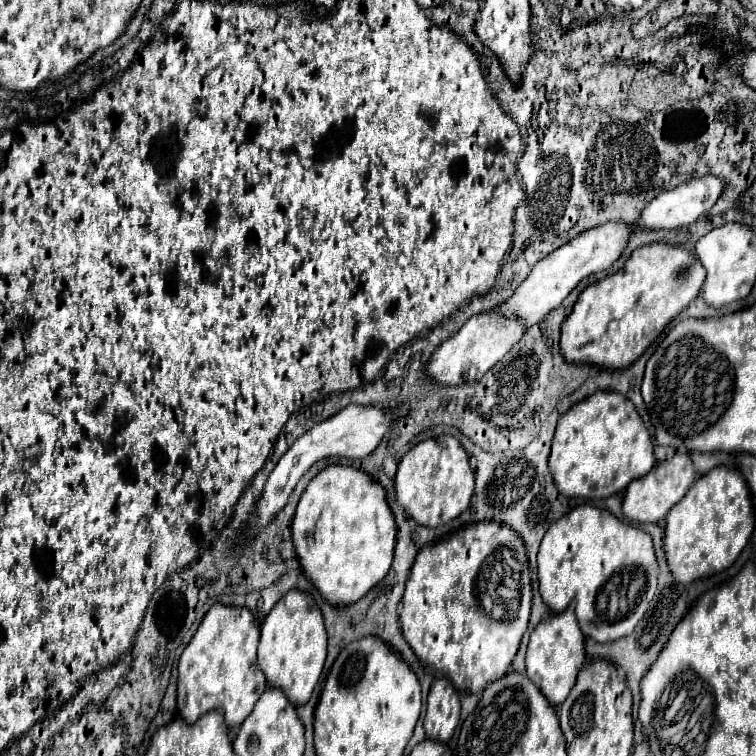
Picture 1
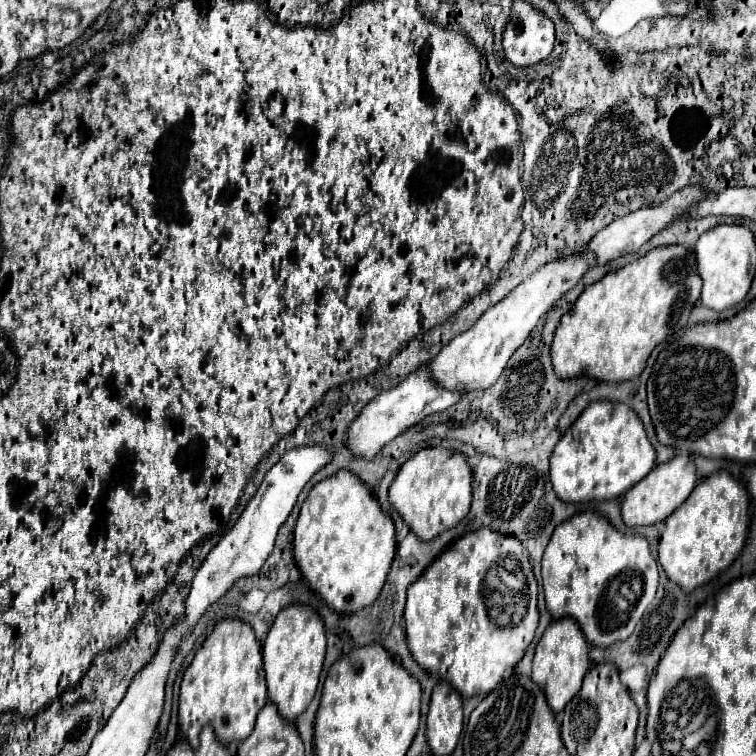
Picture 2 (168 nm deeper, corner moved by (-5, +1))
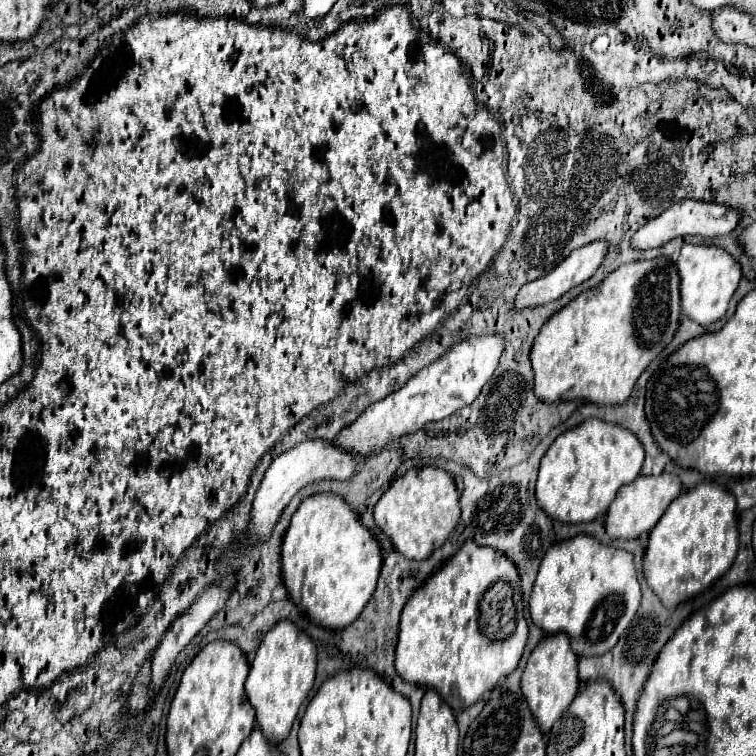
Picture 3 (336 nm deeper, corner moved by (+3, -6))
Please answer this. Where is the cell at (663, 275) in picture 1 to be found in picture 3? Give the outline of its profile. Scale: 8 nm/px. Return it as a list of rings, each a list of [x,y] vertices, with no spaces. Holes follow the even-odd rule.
[[[655,257],[621,265],[597,287],[583,291],[561,311],[557,311],[539,331],[531,365],[535,371],[537,397],[555,403],[565,399],[585,399],[593,403],[623,403],[645,367],[671,343],[681,317],[681,277],[669,257]]]

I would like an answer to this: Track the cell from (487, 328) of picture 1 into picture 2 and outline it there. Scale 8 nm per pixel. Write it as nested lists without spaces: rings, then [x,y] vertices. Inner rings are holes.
[[[423,364],[417,372],[411,372],[397,388],[391,388],[391,390],[385,390],[385,392],[377,394],[361,410],[361,414],[349,424],[349,428],[347,428],[347,440],[345,440],[347,450],[353,456],[357,456],[357,458],[373,460],[379,454],[379,450],[385,444],[389,444],[393,438],[397,438],[401,432],[405,432],[411,426],[419,424],[429,414],[447,410],[451,404],[455,404],[455,402],[459,402],[463,398],[457,392],[449,392],[449,390],[437,386],[429,378],[431,378],[429,376],[429,366]]]

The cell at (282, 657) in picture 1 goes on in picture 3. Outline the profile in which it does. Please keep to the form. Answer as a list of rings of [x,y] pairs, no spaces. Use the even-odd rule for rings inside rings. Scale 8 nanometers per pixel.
[[[289,619],[279,621],[263,637],[257,655],[251,663],[251,671],[245,681],[245,691],[249,703],[255,707],[259,729],[273,743],[281,743],[289,735],[297,711],[313,687],[315,667],[317,667],[317,649],[311,637],[297,625],[293,625],[293,621]]]

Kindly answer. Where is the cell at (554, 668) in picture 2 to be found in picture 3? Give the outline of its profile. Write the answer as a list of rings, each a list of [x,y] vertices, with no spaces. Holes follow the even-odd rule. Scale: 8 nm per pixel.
[[[565,633],[543,637],[531,651],[521,677],[521,691],[541,731],[549,731],[553,727],[553,723],[561,717],[561,711],[565,711],[565,707],[569,707],[569,703],[573,701],[577,689],[579,689],[577,655],[569,647],[569,637]]]

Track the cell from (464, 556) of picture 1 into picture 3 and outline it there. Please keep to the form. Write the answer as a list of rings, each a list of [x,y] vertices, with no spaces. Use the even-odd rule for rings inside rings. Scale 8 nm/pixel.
[[[465,541],[463,547],[449,559],[443,563],[443,567],[439,567],[437,573],[433,573],[423,585],[421,589],[417,589],[405,603],[403,611],[401,611],[401,623],[399,623],[399,643],[397,643],[397,653],[395,653],[395,669],[399,673],[401,679],[409,681],[409,683],[417,683],[417,685],[427,685],[431,689],[435,689],[455,711],[461,707],[469,707],[473,703],[477,703],[485,691],[491,691],[499,679],[507,677],[519,663],[525,641],[527,641],[527,621],[523,615],[523,599],[521,599],[521,579],[519,573],[515,569],[515,565],[499,551],[495,551],[493,547],[487,545],[477,545],[475,541]]]

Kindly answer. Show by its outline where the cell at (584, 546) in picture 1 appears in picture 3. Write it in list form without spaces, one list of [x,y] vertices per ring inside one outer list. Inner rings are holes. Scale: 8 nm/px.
[[[591,535],[555,543],[541,561],[529,611],[533,623],[545,633],[567,633],[571,647],[579,657],[603,655],[615,647],[621,633],[635,617],[641,601],[635,561],[629,551],[599,543]],[[537,611],[537,617],[535,617]]]

